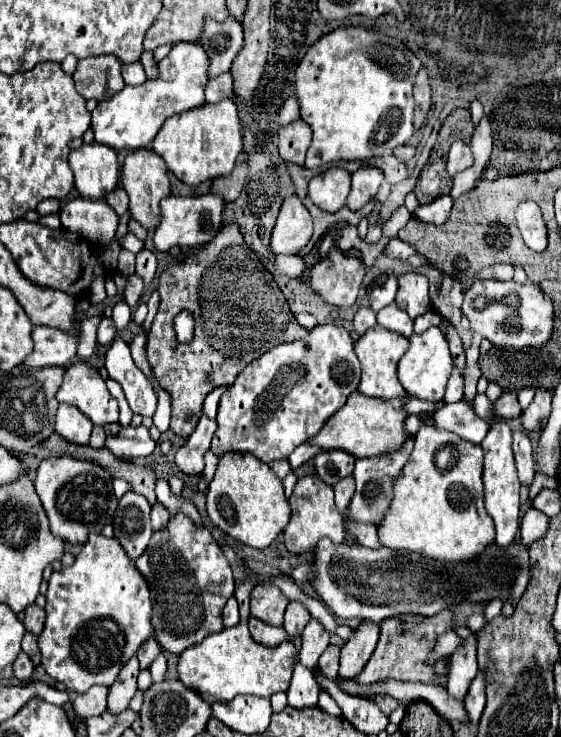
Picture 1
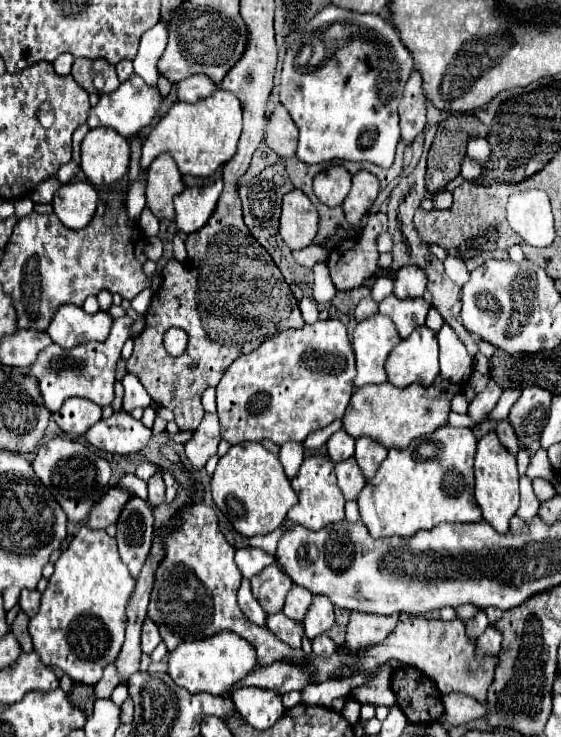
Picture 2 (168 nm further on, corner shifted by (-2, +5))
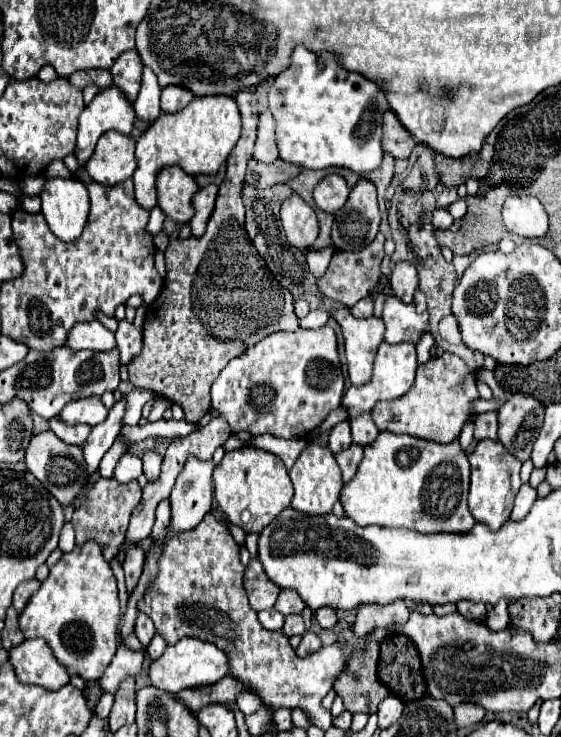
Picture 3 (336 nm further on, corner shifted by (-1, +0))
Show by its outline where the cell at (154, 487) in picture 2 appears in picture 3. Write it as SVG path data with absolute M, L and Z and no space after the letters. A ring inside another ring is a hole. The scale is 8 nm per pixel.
M157 447L145 449L145 453L143 453L143 471L145 471L149 481L157 479L157 475L161 473L161 461L163 461L163 455L159 453Z

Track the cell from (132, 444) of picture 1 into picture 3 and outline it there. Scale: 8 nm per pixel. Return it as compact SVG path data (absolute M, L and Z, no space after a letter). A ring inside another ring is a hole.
M59 417L49 419L49 429L59 439L63 439L65 443L73 443L73 445L83 445L87 435L89 435L89 431L91 431L91 427L85 427L85 425L67 425Z

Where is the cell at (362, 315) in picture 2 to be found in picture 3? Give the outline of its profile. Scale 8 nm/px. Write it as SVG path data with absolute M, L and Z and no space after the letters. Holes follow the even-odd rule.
M365 297L365 299L361 299L353 309L351 309L351 313L355 315L355 317L371 317L373 315L373 299L371 297Z

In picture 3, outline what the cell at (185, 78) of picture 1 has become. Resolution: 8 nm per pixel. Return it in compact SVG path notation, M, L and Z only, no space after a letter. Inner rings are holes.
M117 87L103 89L79 115L79 131L77 131L77 147L75 157L83 167L87 159L93 155L97 139L105 131L131 133L135 123L133 105L117 91Z

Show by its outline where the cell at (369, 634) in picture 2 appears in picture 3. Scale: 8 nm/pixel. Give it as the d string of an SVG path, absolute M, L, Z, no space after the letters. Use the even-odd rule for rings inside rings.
M393 601L389 605L367 603L357 609L357 621L353 625L355 635L367 635L377 627L401 627L409 619L409 607L405 601Z

